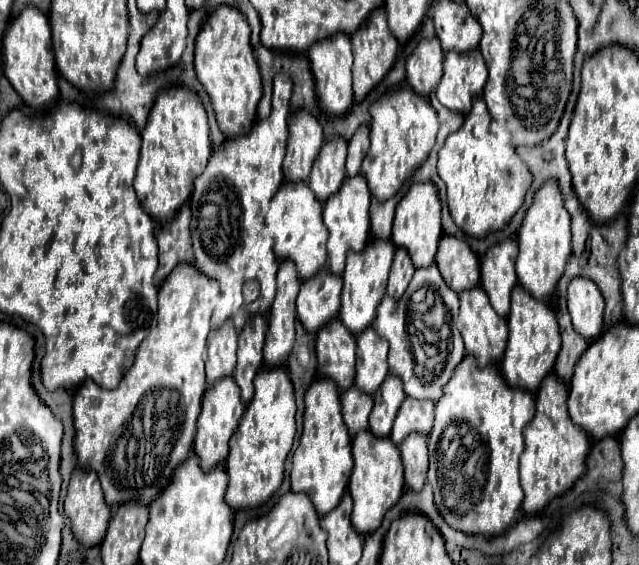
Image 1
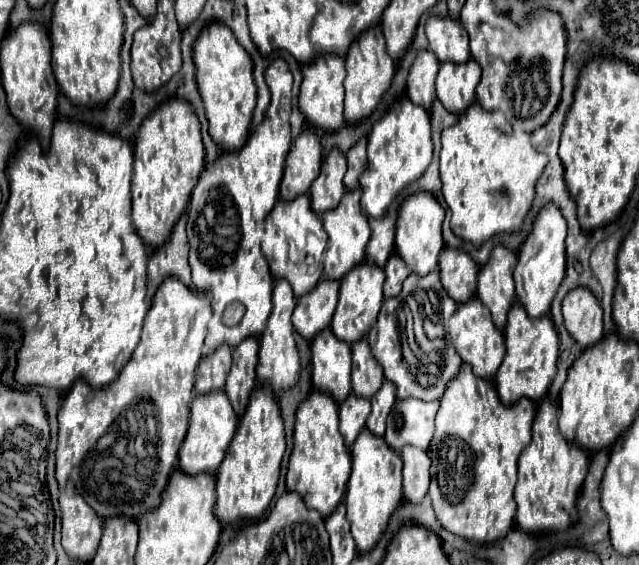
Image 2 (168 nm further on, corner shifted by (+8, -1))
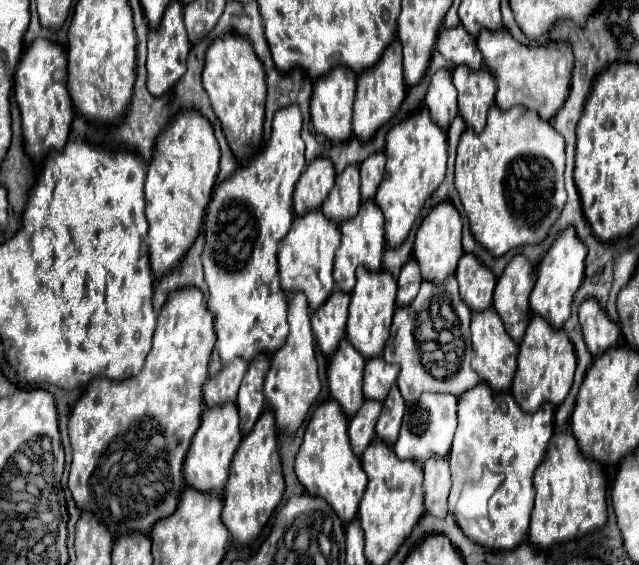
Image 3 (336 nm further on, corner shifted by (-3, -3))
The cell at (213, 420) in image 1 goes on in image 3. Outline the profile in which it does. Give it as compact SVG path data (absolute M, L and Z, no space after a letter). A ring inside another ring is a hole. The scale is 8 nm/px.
M223 404L223 408L207 408L203 412L203 420L199 430L193 436L191 448L185 458L183 476L187 484L199 492L221 494L229 476L229 466L233 460L233 454L241 442L241 430L239 430L239 412L235 404Z

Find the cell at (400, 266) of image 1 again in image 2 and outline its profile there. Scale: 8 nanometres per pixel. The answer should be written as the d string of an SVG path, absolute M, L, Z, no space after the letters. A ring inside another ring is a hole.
M392 254L392 258L388 258L386 266L384 266L384 272L386 272L386 282L384 282L384 298L392 298L392 296L398 296L400 294L400 288L402 288L402 282L408 278L410 270L408 266L404 264L404 260L398 256L398 254Z

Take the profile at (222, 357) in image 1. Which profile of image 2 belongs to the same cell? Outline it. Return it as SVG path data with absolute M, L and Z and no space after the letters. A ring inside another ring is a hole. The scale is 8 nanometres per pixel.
M222 344L212 354L200 360L200 366L196 370L196 382L194 382L194 390L198 394L208 394L212 390L224 388L232 362L230 356L232 356L232 348L228 344Z

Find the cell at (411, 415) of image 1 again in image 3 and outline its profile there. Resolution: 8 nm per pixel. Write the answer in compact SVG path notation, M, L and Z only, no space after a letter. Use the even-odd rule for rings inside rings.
M423 394L415 404L407 404L407 416L403 416L403 428L395 442L395 454L399 460L425 462L431 456L447 458L451 440L457 428L457 396L453 394Z

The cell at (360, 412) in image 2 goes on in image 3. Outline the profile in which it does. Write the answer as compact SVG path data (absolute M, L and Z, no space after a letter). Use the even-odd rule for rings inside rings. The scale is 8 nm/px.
M365 400L363 408L359 408L359 412L349 420L351 448L353 448L357 458L363 454L363 450L375 438L375 424L377 424L379 412L381 412L381 402Z

